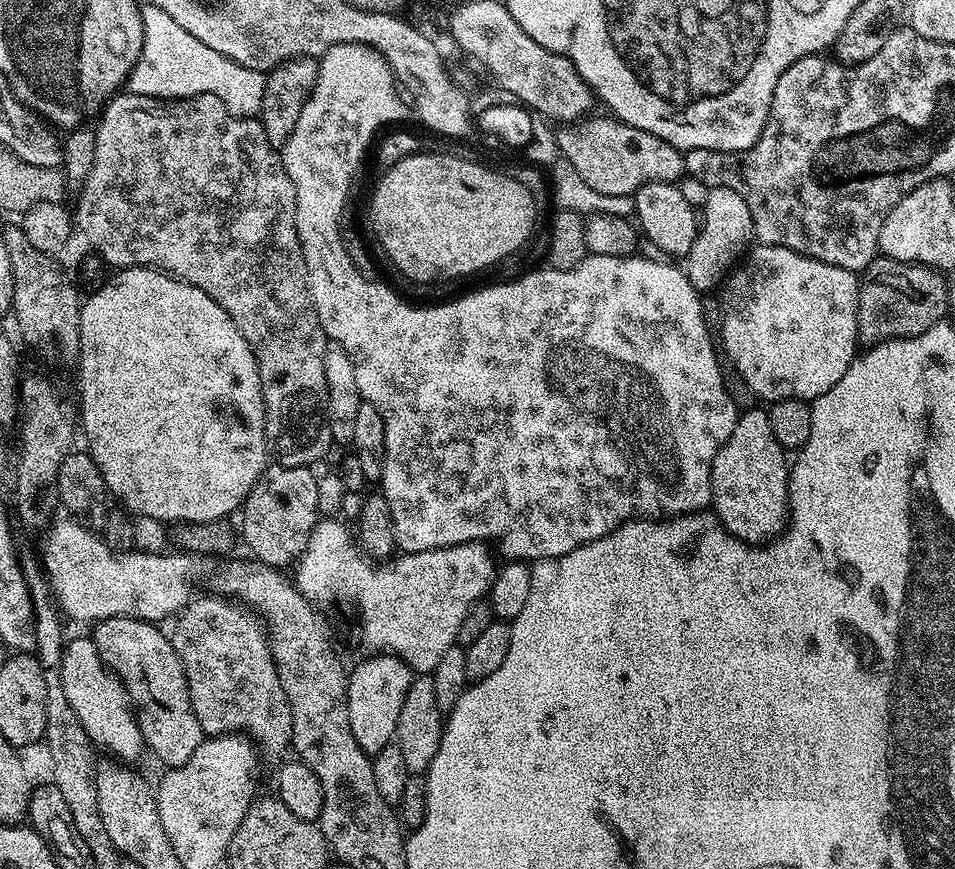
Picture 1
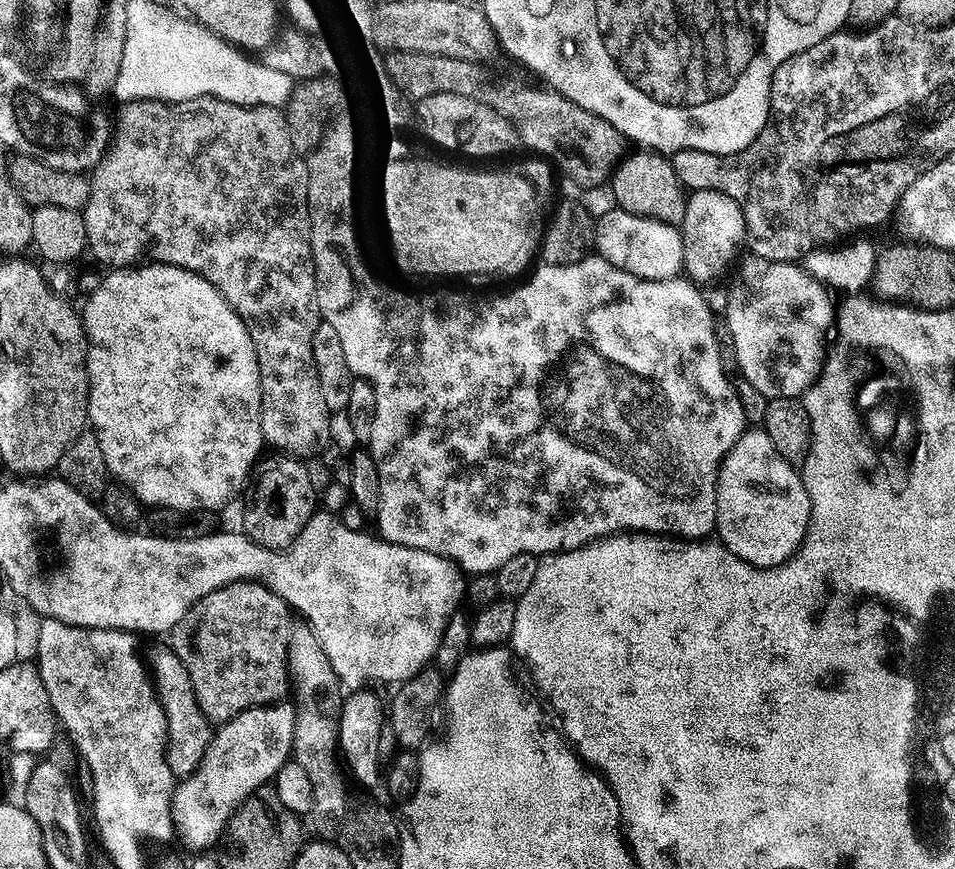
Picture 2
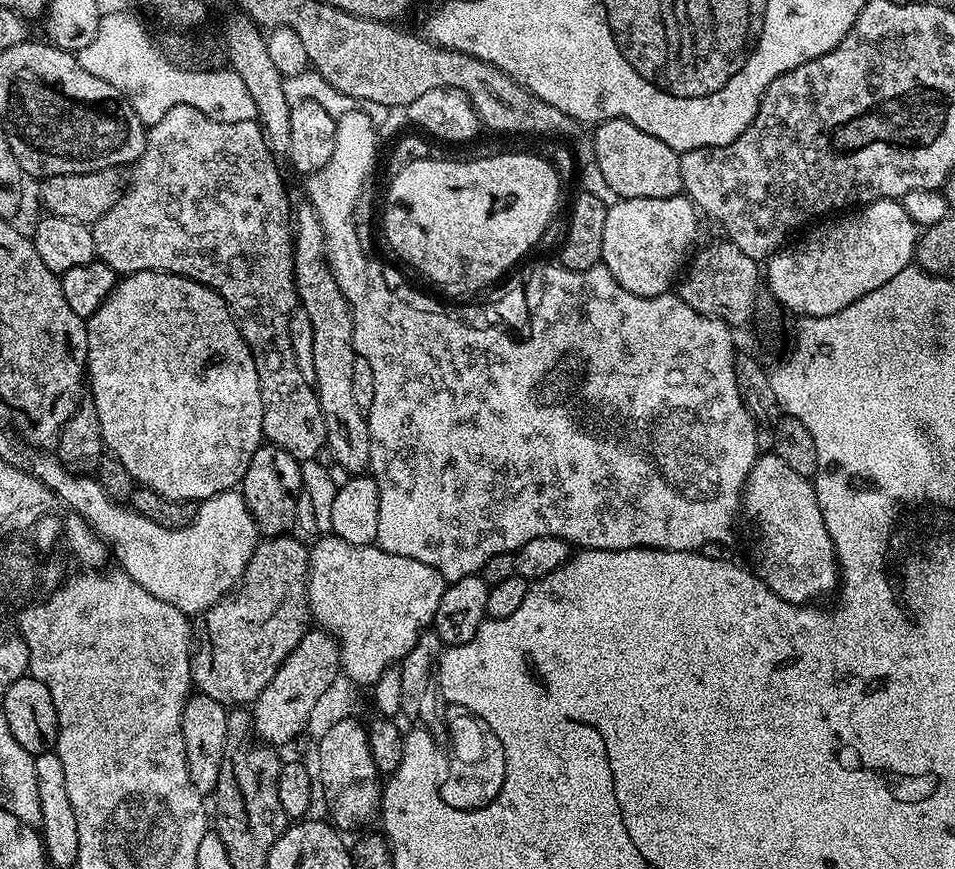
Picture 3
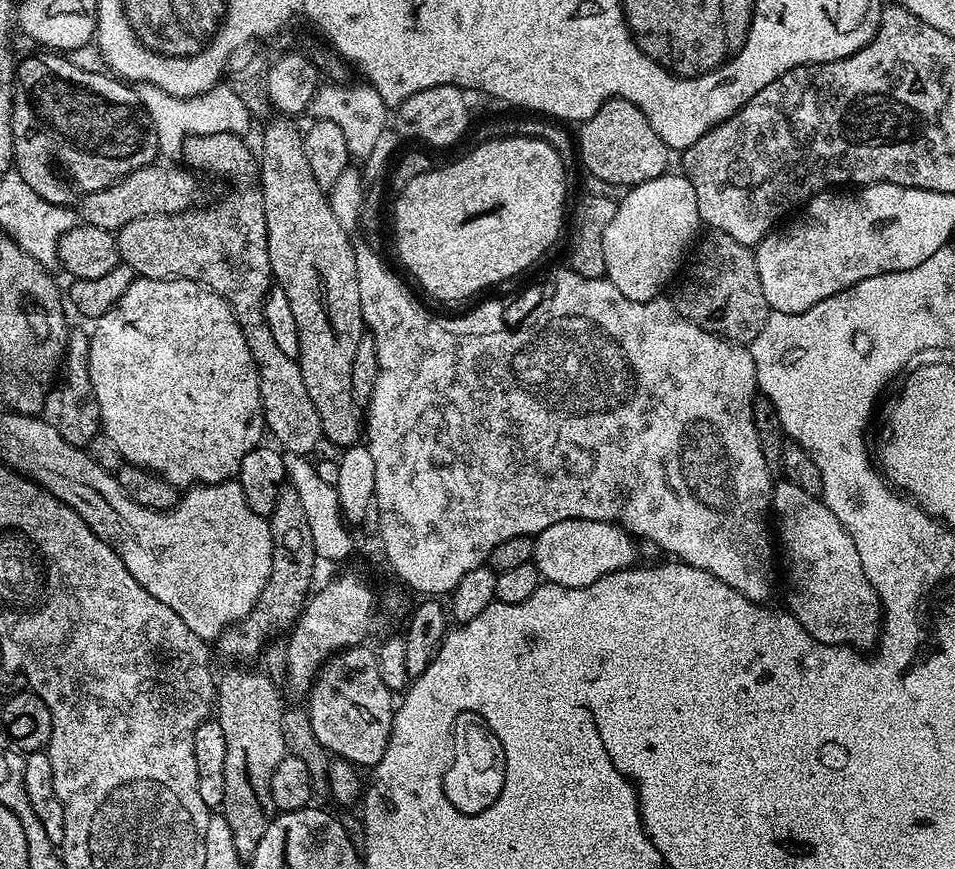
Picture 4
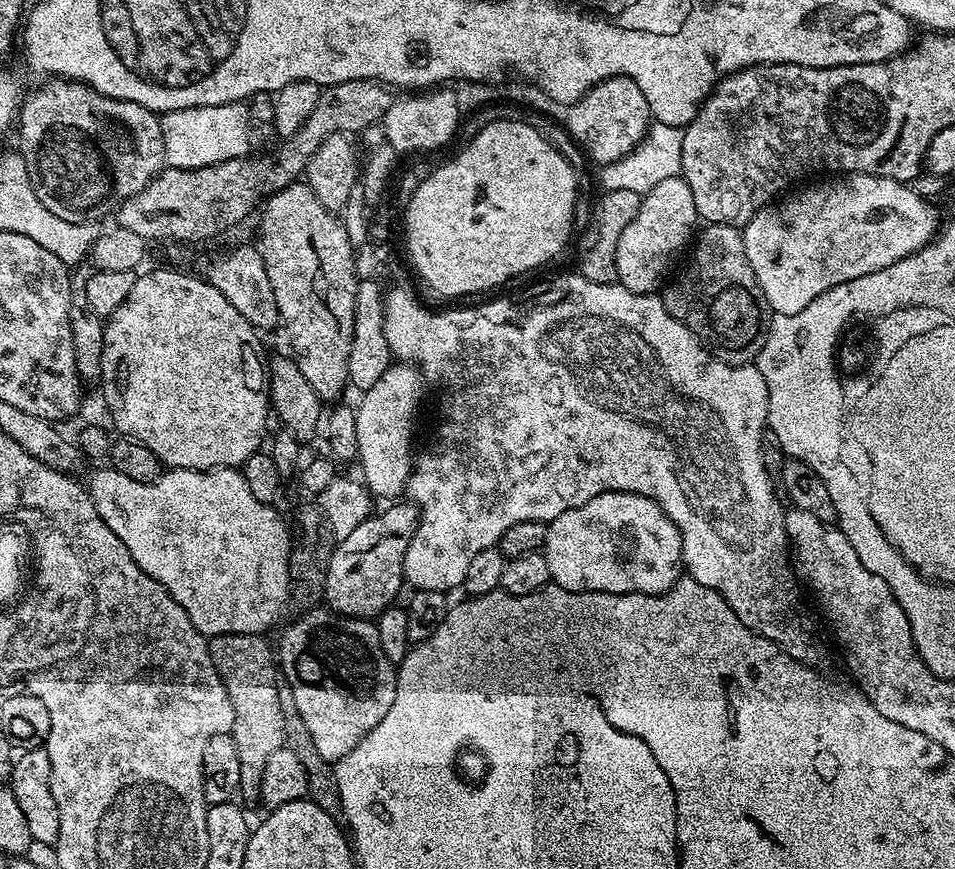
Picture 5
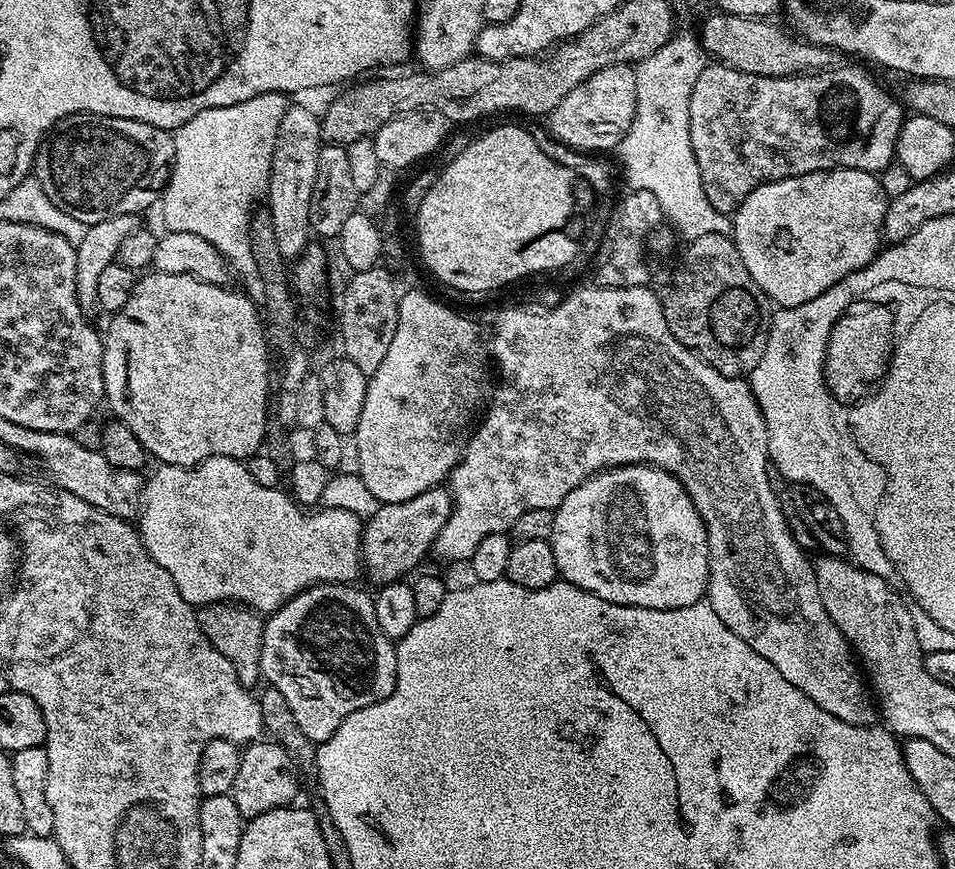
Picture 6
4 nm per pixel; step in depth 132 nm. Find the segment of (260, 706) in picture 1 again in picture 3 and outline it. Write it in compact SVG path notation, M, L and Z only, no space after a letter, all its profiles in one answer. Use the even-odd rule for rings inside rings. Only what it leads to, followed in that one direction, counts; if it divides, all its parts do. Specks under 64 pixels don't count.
M296 534L269 536L257 543L243 580L224 599L199 613L195 621L192 682L199 695L214 698L225 706L248 706L258 699L294 646L310 631L309 583L310 548Z

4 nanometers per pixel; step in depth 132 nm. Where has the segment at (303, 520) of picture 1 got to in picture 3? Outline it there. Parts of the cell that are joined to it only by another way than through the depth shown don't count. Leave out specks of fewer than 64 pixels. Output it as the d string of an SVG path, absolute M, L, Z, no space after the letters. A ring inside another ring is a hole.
M269 443L260 447L254 458L250 458L250 466L242 481L242 495L257 529L265 537L283 536L295 529L292 527L296 524L296 499L302 496L300 466L301 461Z

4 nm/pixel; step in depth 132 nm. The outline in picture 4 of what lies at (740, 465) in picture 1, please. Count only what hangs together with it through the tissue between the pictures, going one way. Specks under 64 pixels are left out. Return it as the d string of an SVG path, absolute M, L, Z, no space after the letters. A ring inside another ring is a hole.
M781 479L772 489L771 511L774 513L775 531L776 528L780 531L778 544L784 547L784 560L788 563L787 611L818 642L842 644L857 650L871 649L880 639L882 609L874 586L870 586L870 578L866 578L862 558L858 558L858 546L854 546L854 538L850 538L842 522L834 518L820 496L811 496L786 479Z

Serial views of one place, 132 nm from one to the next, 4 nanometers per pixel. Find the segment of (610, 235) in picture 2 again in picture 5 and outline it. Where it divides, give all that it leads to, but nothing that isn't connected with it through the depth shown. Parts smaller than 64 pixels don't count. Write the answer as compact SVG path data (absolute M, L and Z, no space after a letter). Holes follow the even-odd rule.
M683 176L666 178L666 182L658 183L645 193L638 214L634 214L634 222L630 222L630 226L622 230L622 238L618 238L616 278L619 284L634 294L655 293L669 279L668 271L675 266L680 251L689 247L695 224L698 224L698 217L694 194L690 194L690 186Z

